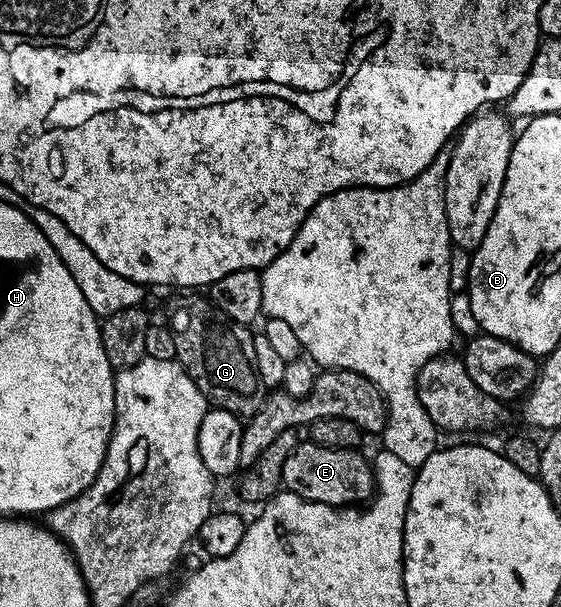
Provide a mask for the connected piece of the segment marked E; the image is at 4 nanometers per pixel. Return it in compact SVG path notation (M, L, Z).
M310 442L296 443L293 454L289 454L289 458L285 458L283 488L309 502L331 504L334 508L355 506L360 502L370 501L375 491L375 474L372 461L368 457L366 460L361 453L362 451L359 450L329 450L325 446L317 446Z

